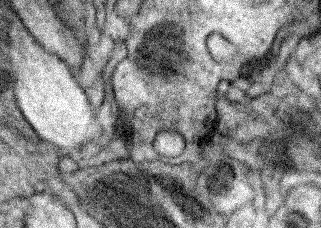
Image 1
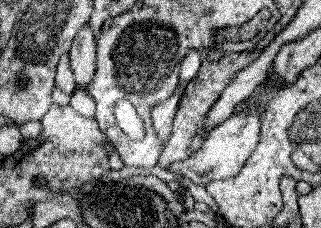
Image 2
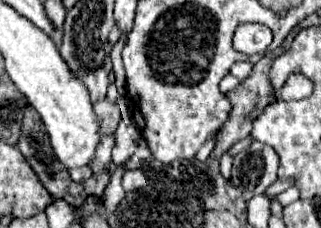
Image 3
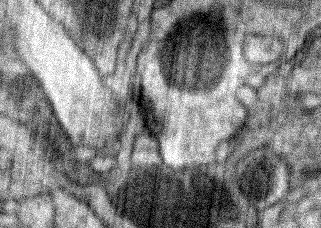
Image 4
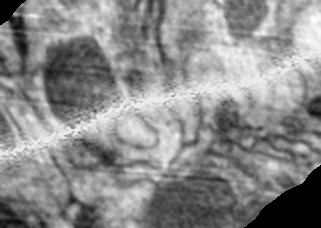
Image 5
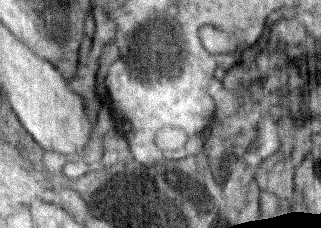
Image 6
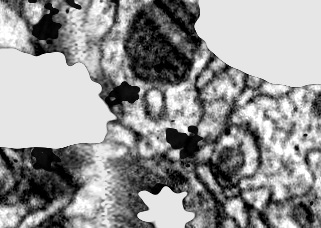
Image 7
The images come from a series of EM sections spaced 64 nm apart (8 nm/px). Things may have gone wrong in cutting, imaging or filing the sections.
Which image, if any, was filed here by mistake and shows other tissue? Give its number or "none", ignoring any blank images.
none

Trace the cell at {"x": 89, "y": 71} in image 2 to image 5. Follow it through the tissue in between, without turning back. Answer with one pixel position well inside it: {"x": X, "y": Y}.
{"x": 29, "y": 121}

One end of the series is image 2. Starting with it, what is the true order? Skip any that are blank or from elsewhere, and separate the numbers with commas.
2, 5, 7, 3, 4, 6, 1

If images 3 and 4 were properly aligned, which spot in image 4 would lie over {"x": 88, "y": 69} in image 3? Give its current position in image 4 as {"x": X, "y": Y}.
{"x": 96, "y": 47}

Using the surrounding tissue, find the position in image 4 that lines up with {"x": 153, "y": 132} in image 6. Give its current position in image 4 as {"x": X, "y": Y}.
{"x": 184, "y": 135}

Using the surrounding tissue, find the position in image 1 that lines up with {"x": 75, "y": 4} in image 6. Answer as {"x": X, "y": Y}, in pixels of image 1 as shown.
{"x": 88, "y": 0}

